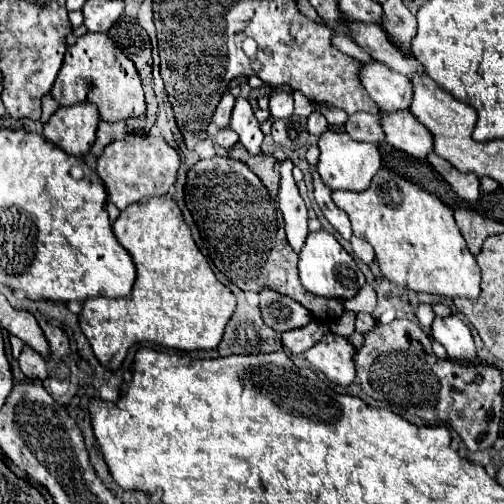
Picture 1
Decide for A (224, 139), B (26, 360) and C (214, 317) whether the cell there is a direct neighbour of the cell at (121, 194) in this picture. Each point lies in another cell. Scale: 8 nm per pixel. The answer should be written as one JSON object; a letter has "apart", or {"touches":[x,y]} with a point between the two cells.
{"A":"apart","B":"apart","C":{"touches":[143,200]}}

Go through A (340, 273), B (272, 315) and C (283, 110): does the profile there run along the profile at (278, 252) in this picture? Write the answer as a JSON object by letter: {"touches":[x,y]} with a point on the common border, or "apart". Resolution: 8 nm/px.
{"A":{"touches":[308,290]},"B":{"touches":[288,296]},"C":"apart"}

